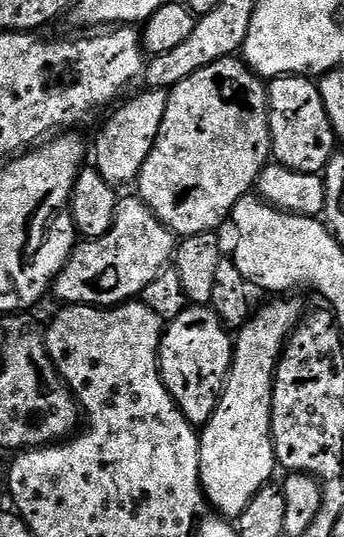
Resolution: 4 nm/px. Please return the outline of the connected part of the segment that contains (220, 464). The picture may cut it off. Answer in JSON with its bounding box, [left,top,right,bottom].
[200,297,304,520]

